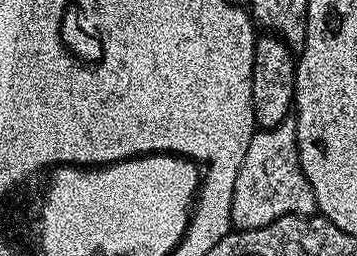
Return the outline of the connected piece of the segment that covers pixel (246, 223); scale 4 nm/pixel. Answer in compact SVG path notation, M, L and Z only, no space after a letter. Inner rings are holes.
M290 117L279 125L254 130L251 145L247 145L247 157L243 157L243 165L239 169L239 177L235 177L235 197L233 198L233 226L238 231L259 229L263 225L271 225L279 217L288 215L311 215L317 211L315 193L307 181L301 168L297 152L297 120Z

